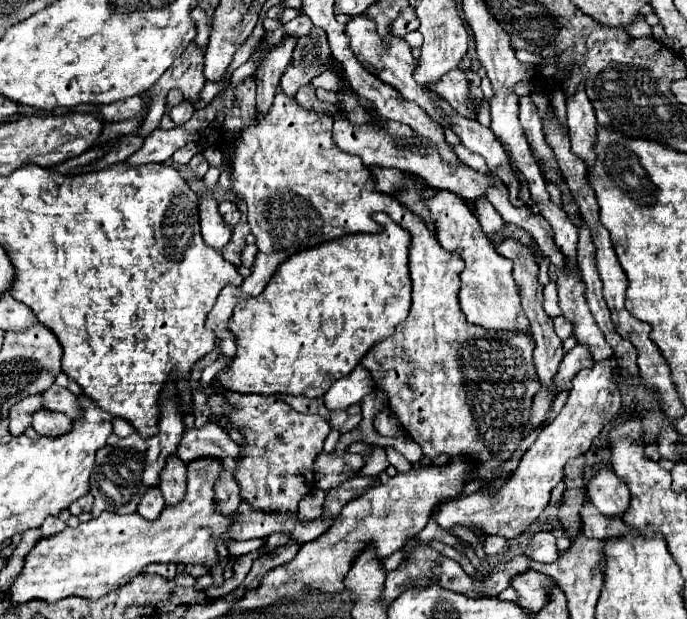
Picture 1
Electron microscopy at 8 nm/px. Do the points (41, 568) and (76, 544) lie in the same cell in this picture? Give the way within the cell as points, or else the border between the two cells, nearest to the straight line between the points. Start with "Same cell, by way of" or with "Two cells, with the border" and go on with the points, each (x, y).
Same cell, by way of (52, 555)

